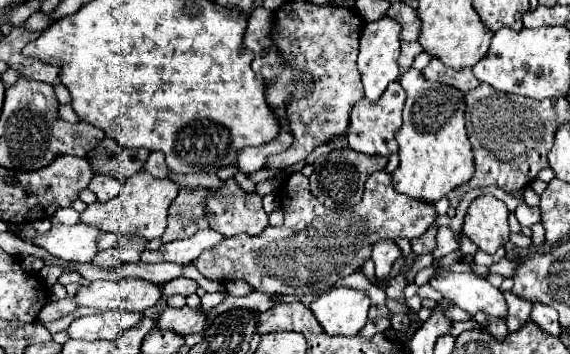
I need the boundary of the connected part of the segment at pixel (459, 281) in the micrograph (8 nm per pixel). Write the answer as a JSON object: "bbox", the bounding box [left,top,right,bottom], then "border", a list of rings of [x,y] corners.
{"bbox":[429,273,507,317],"border":[[[437,273],[429,279],[429,285],[445,299],[451,299],[463,311],[475,315],[479,309],[495,317],[507,315],[503,293],[493,287],[485,277],[469,273]]]}

